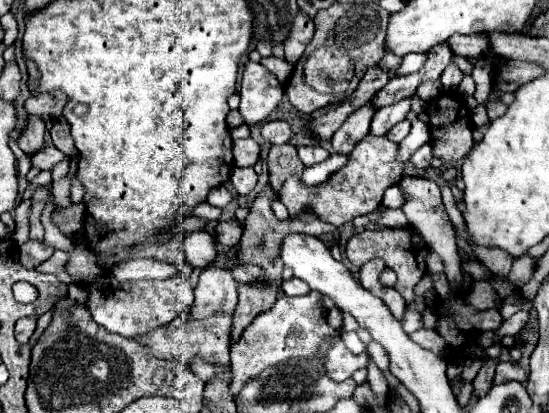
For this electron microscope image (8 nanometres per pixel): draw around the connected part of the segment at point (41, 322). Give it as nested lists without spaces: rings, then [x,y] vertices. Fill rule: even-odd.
[[[52,308],[51,310],[49,310],[48,312],[46,312],[45,314],[39,317],[36,332],[34,332],[34,336],[32,336],[32,340],[30,340],[30,344],[36,344],[36,340],[40,338],[40,336],[44,333],[44,330],[46,330],[46,328],[48,327],[54,311],[55,309]]]

